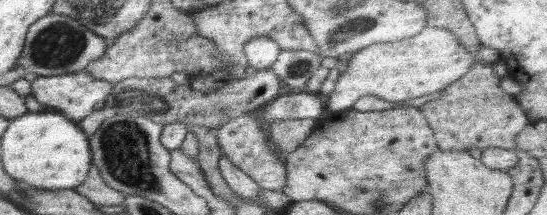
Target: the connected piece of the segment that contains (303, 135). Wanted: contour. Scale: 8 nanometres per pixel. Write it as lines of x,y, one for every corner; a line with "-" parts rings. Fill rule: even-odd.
279,119
271,125
268,140
275,146
275,151
280,154
280,157
286,158
310,136
317,120
319,119

